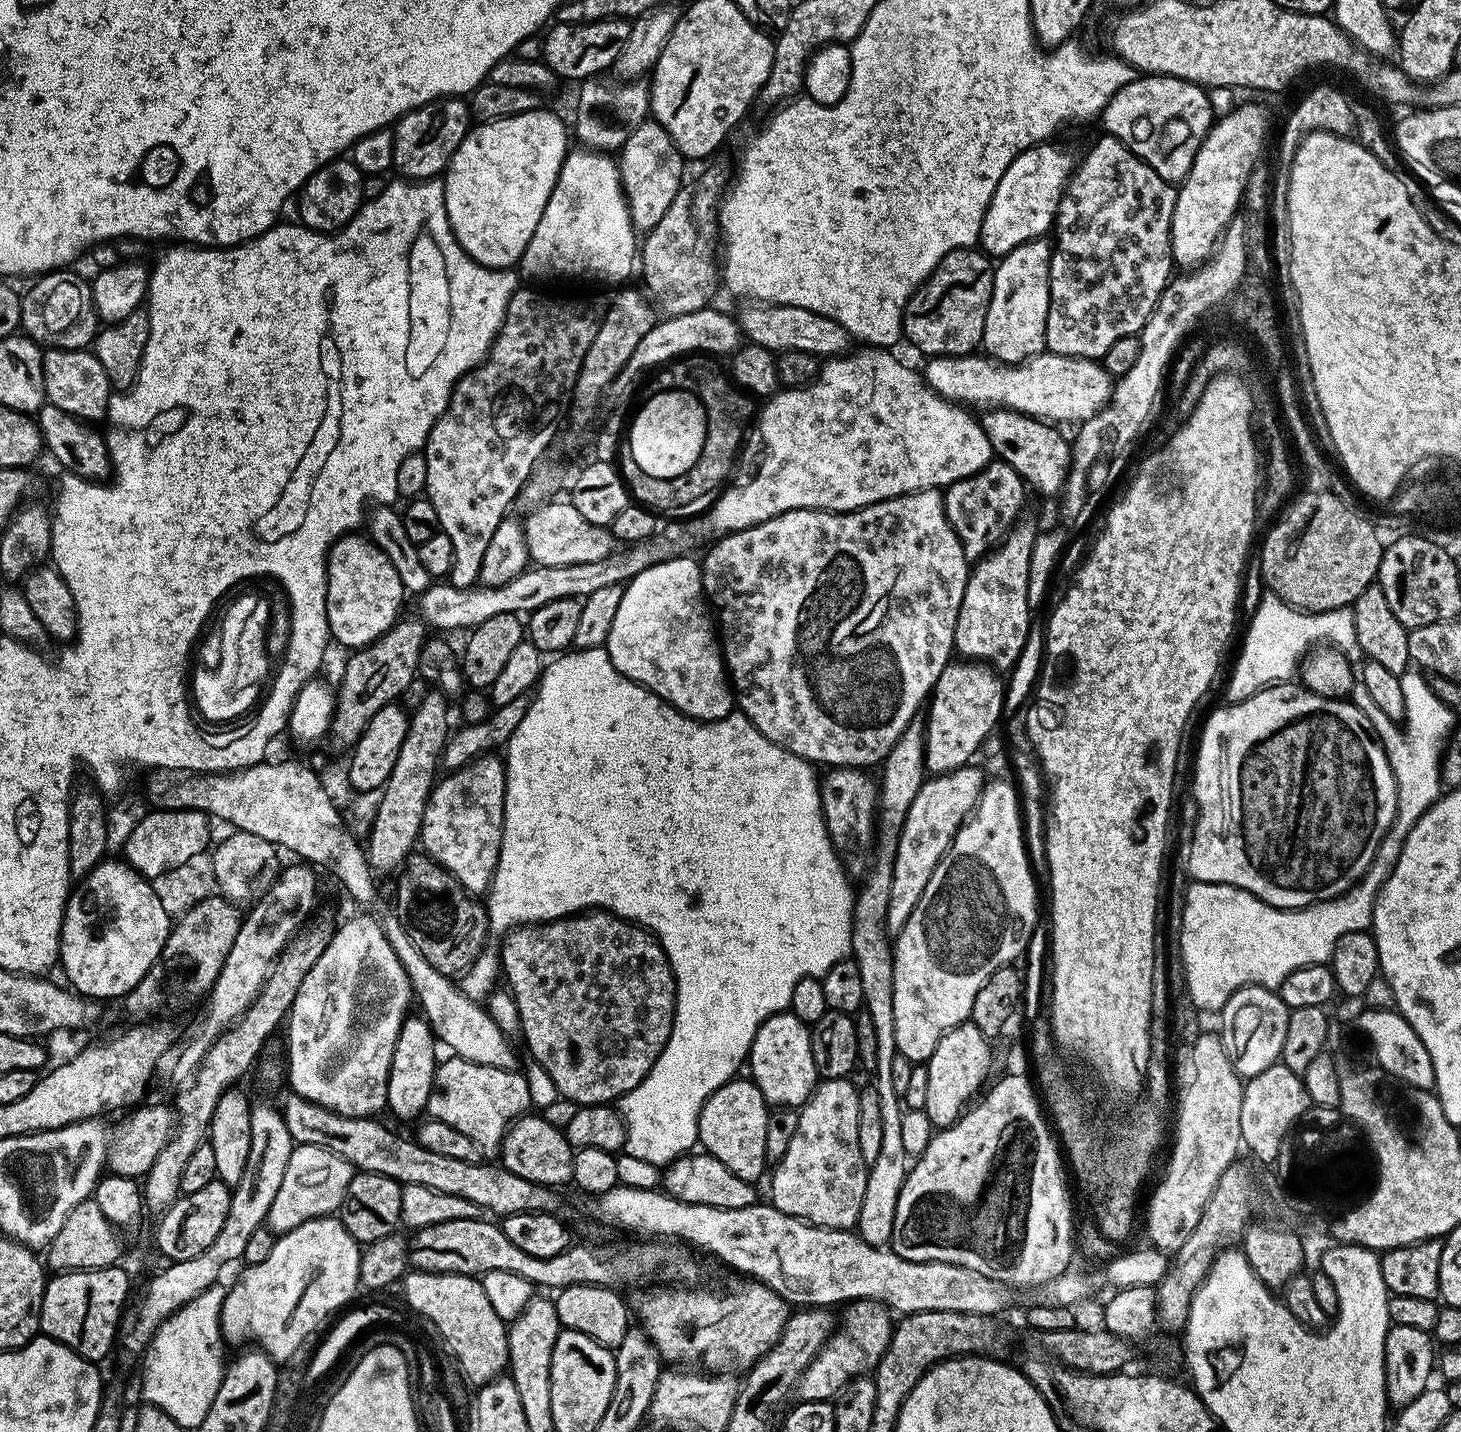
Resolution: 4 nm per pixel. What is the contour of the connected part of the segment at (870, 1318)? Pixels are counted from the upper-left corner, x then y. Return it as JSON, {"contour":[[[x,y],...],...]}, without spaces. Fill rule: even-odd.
{"contour":[[[854,1300],[845,1303],[842,1311],[844,1313],[838,1316],[838,1327],[824,1343],[824,1349],[810,1362],[810,1366],[796,1383],[794,1392],[797,1397],[800,1395],[801,1401],[828,1402],[839,1396],[851,1380],[858,1376],[868,1376],[875,1369],[890,1342],[894,1320],[889,1309],[877,1300]]]}

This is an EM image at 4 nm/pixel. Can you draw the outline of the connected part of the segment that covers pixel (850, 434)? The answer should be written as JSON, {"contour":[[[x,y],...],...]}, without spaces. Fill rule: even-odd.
{"contour":[[[875,346],[861,349],[827,359],[816,379],[809,384],[803,384],[800,388],[781,387],[763,401],[764,409],[761,412],[759,409],[758,420],[760,416],[764,461],[753,480],[746,481],[741,488],[725,487],[708,511],[679,522],[668,522],[651,540],[625,547],[620,550],[624,552],[617,551],[598,562],[553,568],[532,566],[518,578],[493,588],[456,588],[447,582],[434,582],[426,591],[419,593],[419,619],[429,629],[436,628],[432,630],[449,634],[455,628],[474,629],[486,622],[486,618],[494,618],[494,614],[531,614],[546,602],[554,602],[558,598],[583,598],[594,594],[594,590],[602,590],[602,586],[623,585],[634,579],[642,569],[685,550],[692,550],[688,548],[710,536],[719,538],[729,532],[741,532],[790,510],[813,508],[816,512],[856,512],[867,504],[877,504],[910,492],[921,492],[927,488],[943,490],[962,478],[970,478],[991,462],[994,455],[990,439],[983,432],[981,421],[971,411],[938,395],[919,371],[907,368],[898,357],[891,356],[891,351]]]}

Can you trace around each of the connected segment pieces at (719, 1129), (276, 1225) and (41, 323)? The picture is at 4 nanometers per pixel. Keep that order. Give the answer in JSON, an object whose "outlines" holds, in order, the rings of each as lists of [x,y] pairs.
{"outlines":[[[[740,1079],[727,1080],[706,1098],[698,1118],[698,1144],[707,1155],[718,1158],[726,1170],[738,1174],[738,1178],[756,1182],[766,1167],[766,1118],[770,1105],[751,1079]]],[[[296,1144],[290,1154],[290,1163],[286,1166],[286,1175],[282,1177],[282,1187],[270,1206],[267,1227],[277,1234],[283,1234],[302,1226],[302,1222],[339,1213],[340,1203],[342,1198],[346,1198],[353,1175],[353,1166],[346,1162],[346,1158],[322,1146]]],[[[57,270],[43,273],[35,281],[36,284],[27,293],[23,293],[20,305],[23,331],[29,340],[36,341],[48,348],[75,348],[84,350],[95,340],[98,331],[98,321],[94,302],[92,301],[92,285],[87,279],[83,280],[72,270]]]]}

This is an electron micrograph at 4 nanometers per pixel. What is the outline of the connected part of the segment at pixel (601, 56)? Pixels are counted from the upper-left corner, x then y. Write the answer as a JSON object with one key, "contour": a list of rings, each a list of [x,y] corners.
{"contour":[[[619,18],[615,20],[599,20],[585,24],[553,23],[543,33],[543,61],[557,77],[575,82],[583,82],[589,78],[599,77],[615,65],[618,54],[622,54],[622,46],[626,38],[630,38],[631,23]]]}

